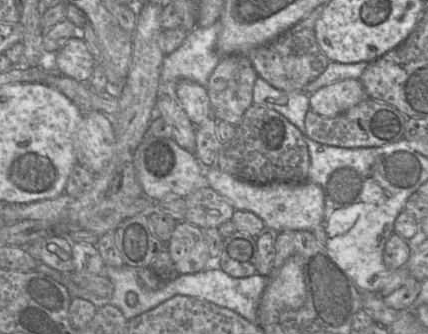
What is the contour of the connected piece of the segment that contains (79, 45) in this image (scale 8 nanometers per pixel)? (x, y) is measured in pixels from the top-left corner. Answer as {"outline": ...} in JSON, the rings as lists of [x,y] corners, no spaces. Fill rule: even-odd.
{"outline":[[[70,38],[55,54],[58,73],[77,81],[88,82],[96,64],[87,44],[82,38]]]}

